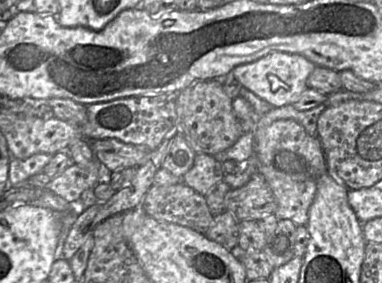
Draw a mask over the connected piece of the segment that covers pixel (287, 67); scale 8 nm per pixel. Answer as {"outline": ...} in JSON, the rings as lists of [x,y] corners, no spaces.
{"outline":[[[272,51],[256,61],[237,65],[230,72],[242,87],[252,91],[272,106],[282,107],[298,101],[302,92],[308,88],[307,79],[316,66],[302,55]]]}

